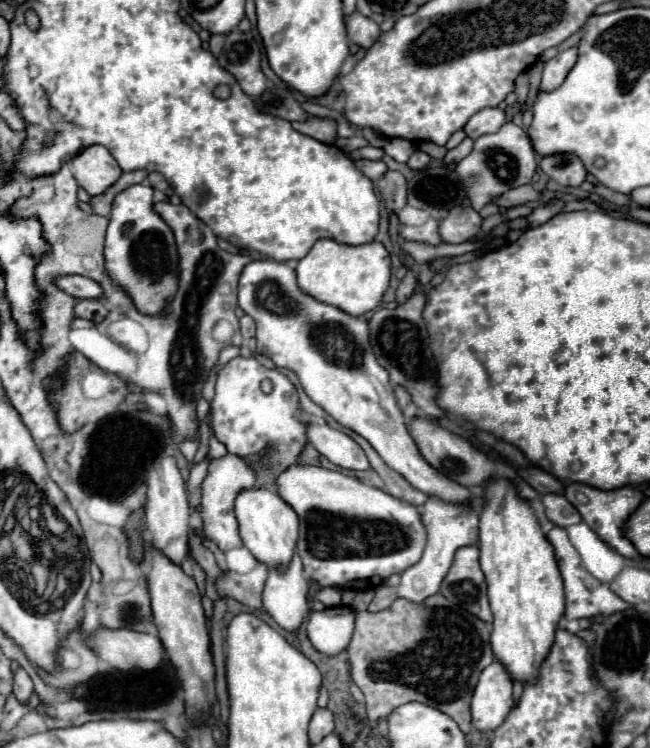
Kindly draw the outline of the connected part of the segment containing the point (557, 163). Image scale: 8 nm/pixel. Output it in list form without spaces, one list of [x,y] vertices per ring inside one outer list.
[[[574,154],[544,156],[540,168],[560,186],[580,186],[586,180],[586,168]]]

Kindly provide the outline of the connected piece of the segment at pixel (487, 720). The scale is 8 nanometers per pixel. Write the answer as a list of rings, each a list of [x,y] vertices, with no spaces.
[[[494,660],[482,670],[474,688],[472,726],[480,732],[498,728],[504,722],[504,716],[508,716],[512,704],[512,676],[502,662]]]

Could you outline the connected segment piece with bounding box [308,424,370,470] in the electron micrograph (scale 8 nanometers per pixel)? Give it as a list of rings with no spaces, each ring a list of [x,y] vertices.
[[[308,424],[308,440],[310,444],[326,456],[332,464],[346,470],[368,470],[368,458],[364,450],[344,432],[334,430],[330,426]]]

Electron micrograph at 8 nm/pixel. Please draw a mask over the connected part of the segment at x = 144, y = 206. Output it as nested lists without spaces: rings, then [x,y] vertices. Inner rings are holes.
[[[132,184],[114,198],[104,258],[106,272],[130,294],[140,312],[160,314],[172,300],[178,290],[178,252],[174,234],[152,208],[152,186]]]

